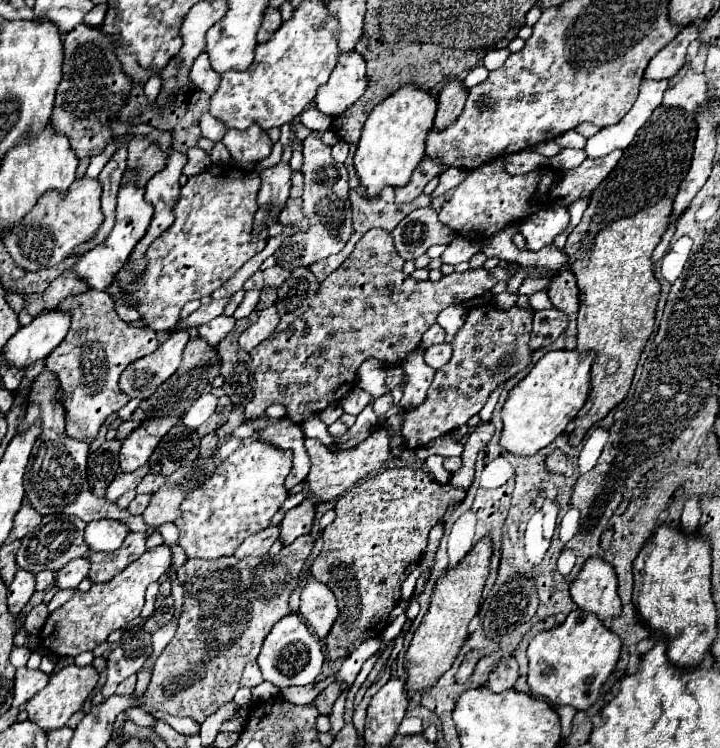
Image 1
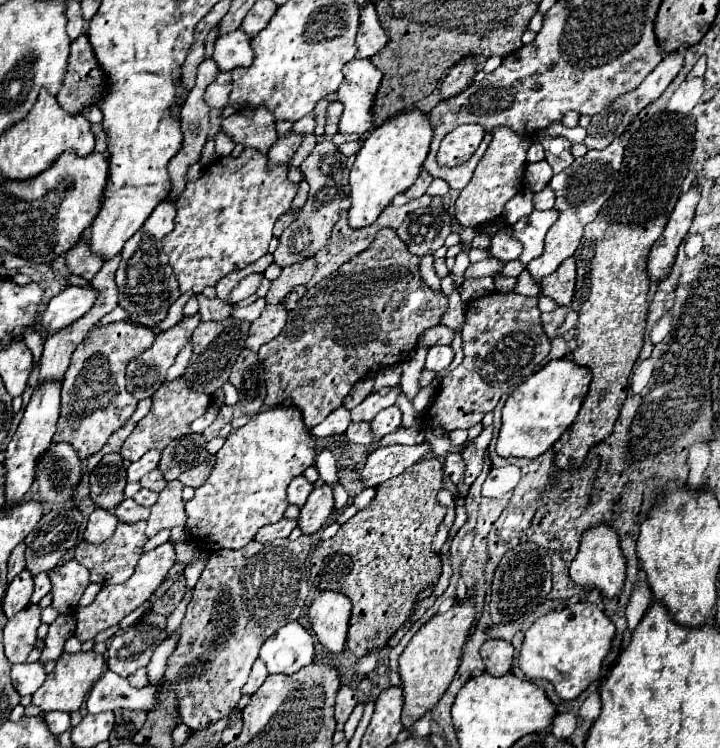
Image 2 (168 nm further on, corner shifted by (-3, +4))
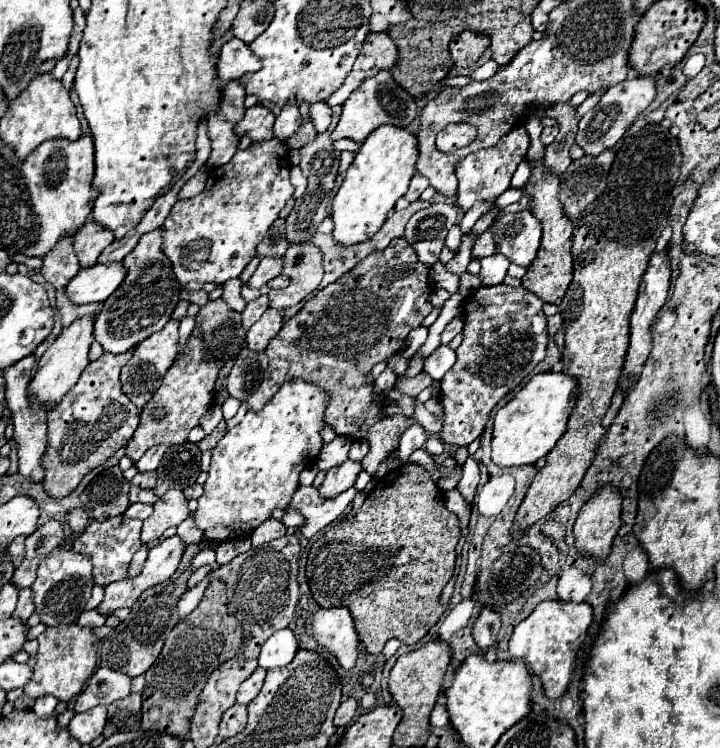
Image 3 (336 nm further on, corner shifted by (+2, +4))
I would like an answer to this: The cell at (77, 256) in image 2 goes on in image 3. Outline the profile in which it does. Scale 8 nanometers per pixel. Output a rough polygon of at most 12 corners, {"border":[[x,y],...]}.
{"border":[[87,222],[75,232],[81,268],[97,264],[101,250],[115,240],[111,230]]}

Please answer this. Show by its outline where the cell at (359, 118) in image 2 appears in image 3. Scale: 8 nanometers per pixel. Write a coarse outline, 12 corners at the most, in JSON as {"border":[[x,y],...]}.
{"border":[[389,72],[343,104],[333,140],[363,144],[383,124],[407,128],[417,102]]}

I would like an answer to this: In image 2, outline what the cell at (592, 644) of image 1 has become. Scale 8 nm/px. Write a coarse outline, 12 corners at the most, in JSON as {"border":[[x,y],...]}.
{"border":[[596,604],[548,612],[518,664],[574,700],[600,678],[614,624]]}

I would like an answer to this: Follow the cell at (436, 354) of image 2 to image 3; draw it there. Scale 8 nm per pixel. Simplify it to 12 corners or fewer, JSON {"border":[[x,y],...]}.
{"border":[[439,346],[427,360],[425,372],[441,380],[455,364],[455,352]]}

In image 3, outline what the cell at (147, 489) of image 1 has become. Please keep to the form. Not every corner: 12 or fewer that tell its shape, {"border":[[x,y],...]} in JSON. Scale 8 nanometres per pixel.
{"border":[[139,472],[131,484],[141,488],[155,486],[155,472]]}

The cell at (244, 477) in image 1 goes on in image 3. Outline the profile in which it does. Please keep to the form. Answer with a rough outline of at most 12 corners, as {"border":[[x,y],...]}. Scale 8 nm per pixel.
{"border":[[285,382],[227,430],[195,512],[205,540],[285,508],[329,396]]}

